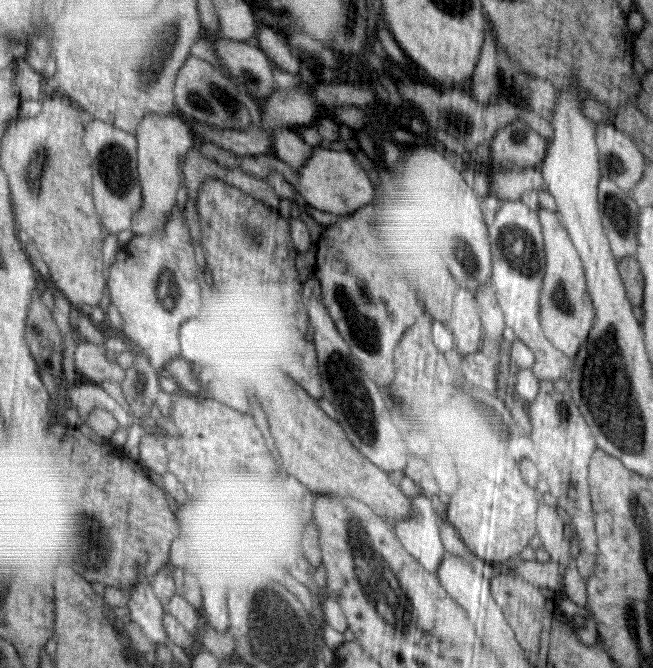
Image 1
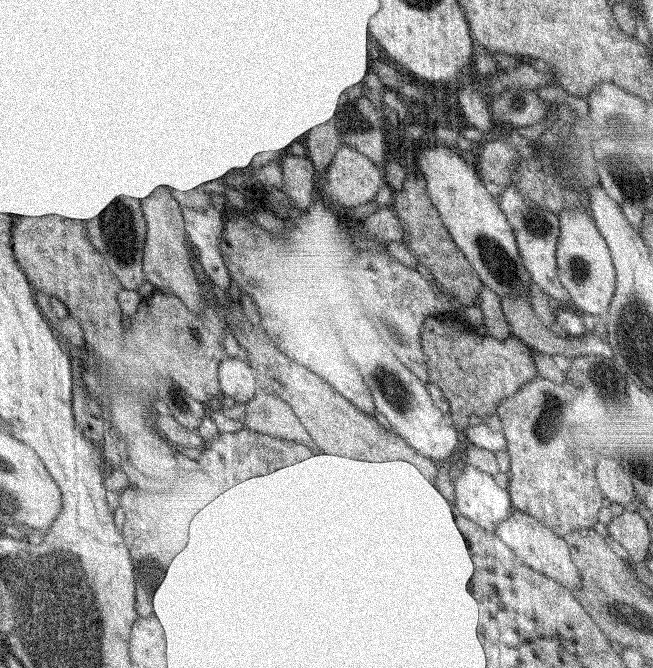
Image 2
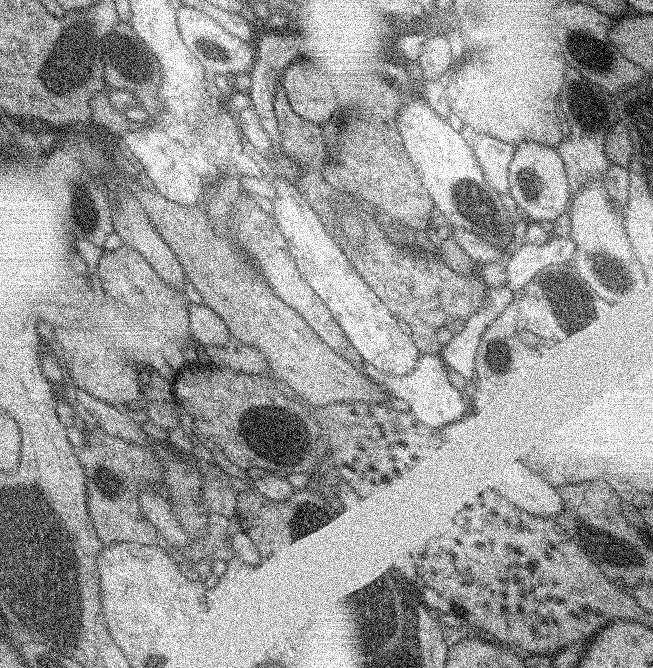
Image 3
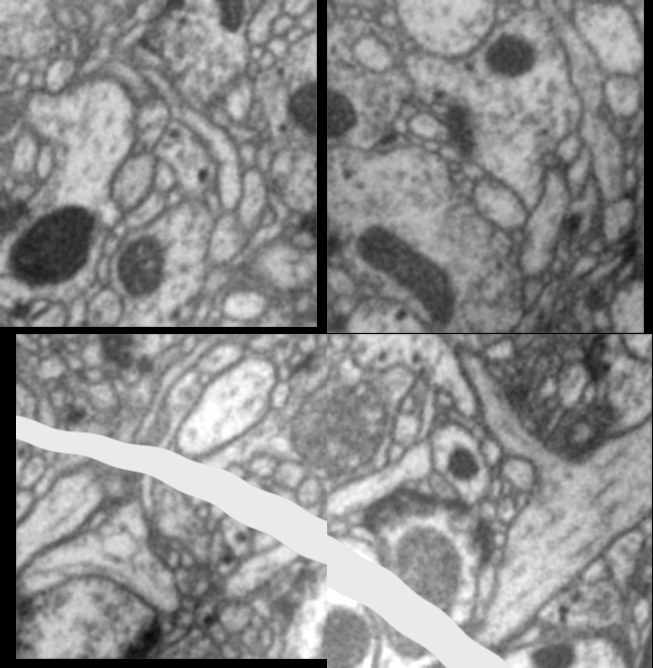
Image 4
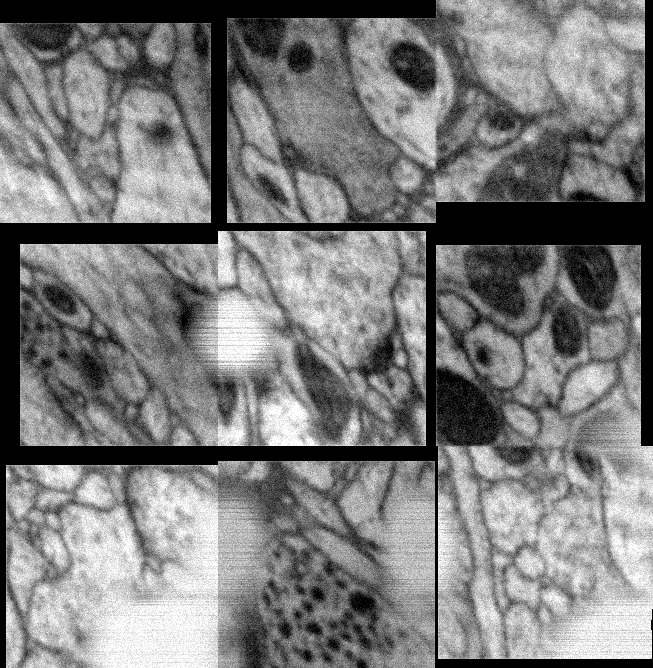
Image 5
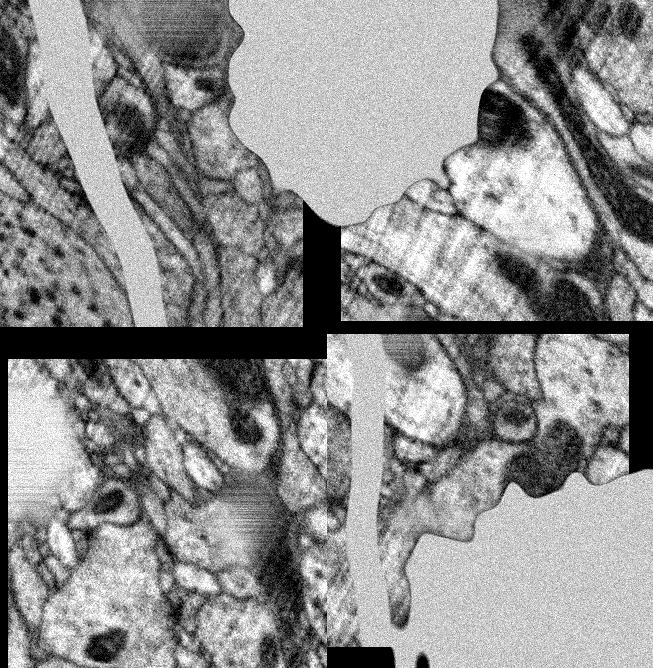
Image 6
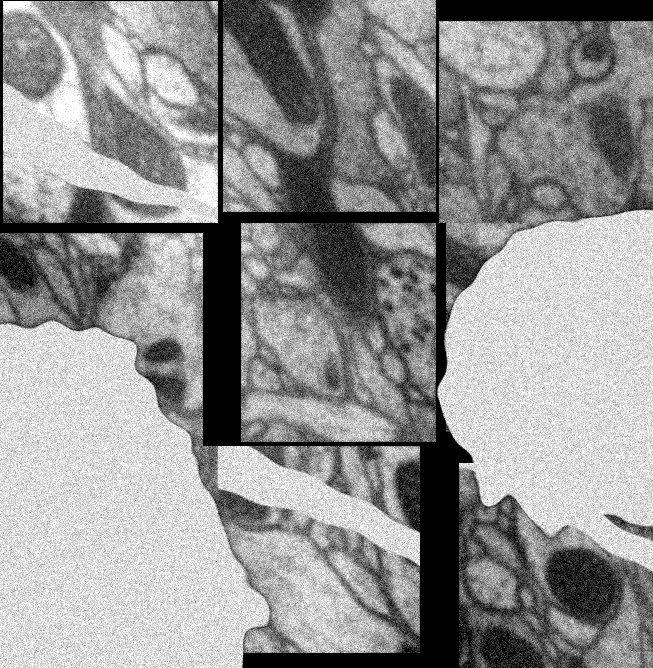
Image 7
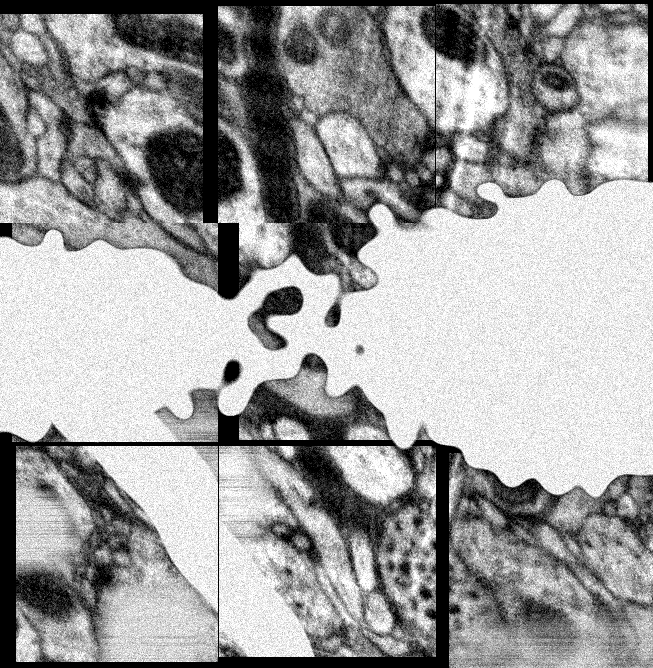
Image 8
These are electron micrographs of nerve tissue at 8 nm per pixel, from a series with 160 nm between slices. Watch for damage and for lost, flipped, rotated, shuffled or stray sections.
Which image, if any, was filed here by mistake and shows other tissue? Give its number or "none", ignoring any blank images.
4

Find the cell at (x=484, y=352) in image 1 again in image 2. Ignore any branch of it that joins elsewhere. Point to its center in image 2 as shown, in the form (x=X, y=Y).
(x=476, y=374)

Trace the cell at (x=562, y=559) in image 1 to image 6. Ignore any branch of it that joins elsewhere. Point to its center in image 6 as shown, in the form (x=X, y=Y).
(x=223, y=142)

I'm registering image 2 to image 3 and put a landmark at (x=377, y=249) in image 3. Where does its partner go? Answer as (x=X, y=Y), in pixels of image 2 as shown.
(x=417, y=322)

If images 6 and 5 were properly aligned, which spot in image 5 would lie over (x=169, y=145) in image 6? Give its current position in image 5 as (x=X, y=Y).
(x=463, y=507)

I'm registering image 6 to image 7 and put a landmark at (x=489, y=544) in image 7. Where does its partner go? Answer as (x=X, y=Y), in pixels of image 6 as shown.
(x=99, y=2)

